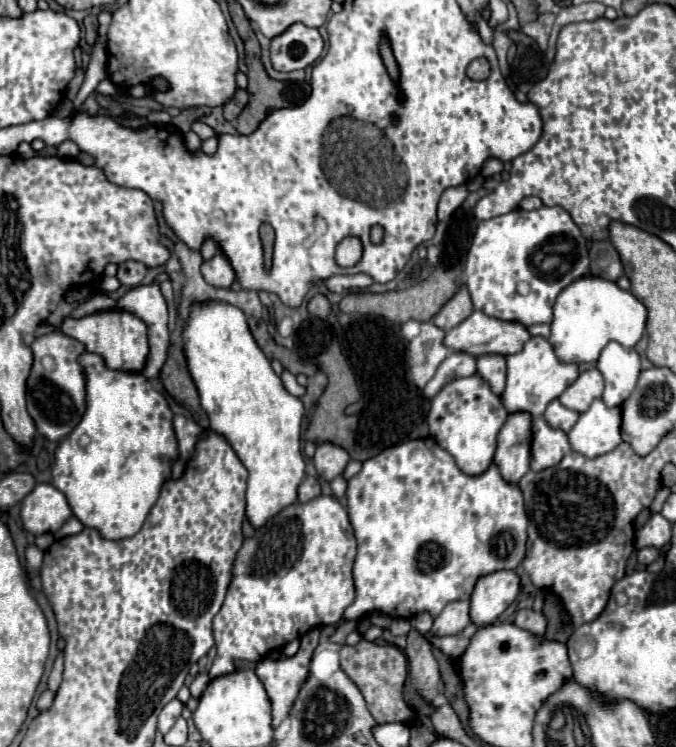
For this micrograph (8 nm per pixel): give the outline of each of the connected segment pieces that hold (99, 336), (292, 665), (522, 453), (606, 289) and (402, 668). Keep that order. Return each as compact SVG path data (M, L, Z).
M120 308L104 310L104 312L94 312L84 318L72 318L66 316L62 320L60 330L70 336L80 340L88 352L94 352L104 358L106 366L112 370L124 370L124 372L142 372L150 354L150 344L148 344L148 326L144 320L140 320L136 314Z
M312 628L308 630L302 638L300 638L300 650L290 656L290 658L282 658L282 660L260 660L258 666L256 666L256 674L258 678L264 682L266 686L266 692L272 700L272 726L276 728L286 716L288 716L288 710L290 706L294 704L298 692L300 692L300 686L304 684L304 680L308 678L308 668L310 668L310 660L312 660L312 654L314 654L314 648L318 646L320 642L320 628Z
M512 412L498 434L498 448L494 454L494 462L504 480L518 482L530 470L530 440L530 412Z
M584 274L568 284L556 298L550 344L562 362L596 362L604 346L612 340L632 348L646 326L646 308L630 292L618 288L616 282Z
M360 640L356 646L344 644L340 650L340 666L348 674L348 678L360 688L370 714L378 724L390 722L406 722L412 716L412 710L402 698L402 688L408 676L408 660L402 650L392 644L374 644Z

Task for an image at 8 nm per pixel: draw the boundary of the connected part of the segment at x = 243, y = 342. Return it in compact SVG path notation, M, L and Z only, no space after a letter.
M224 302L194 306L182 338L188 370L210 418L210 428L228 440L250 474L246 518L254 528L262 528L270 516L298 500L298 486L306 476L300 452L302 400L284 390L280 376L274 374L270 360L254 342L246 316L236 306Z

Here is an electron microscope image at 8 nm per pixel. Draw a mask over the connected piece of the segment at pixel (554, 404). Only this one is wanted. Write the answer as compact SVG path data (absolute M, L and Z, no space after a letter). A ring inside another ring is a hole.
M552 400L544 412L544 420L552 426L552 428L560 428L564 432L570 432L570 428L576 424L578 420L578 412L562 406L558 400Z

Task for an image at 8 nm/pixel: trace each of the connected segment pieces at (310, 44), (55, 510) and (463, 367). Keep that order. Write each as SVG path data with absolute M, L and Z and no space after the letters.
M296 22L284 34L272 38L270 58L276 70L292 72L316 62L322 50L324 50L324 40L320 32L316 28L308 28Z
M38 484L24 500L20 508L22 524L32 534L54 534L68 518L72 510L66 496L52 484Z
M450 352L450 356L440 364L436 376L426 384L424 394L426 398L432 398L446 382L460 376L472 376L476 372L476 358L468 352Z

